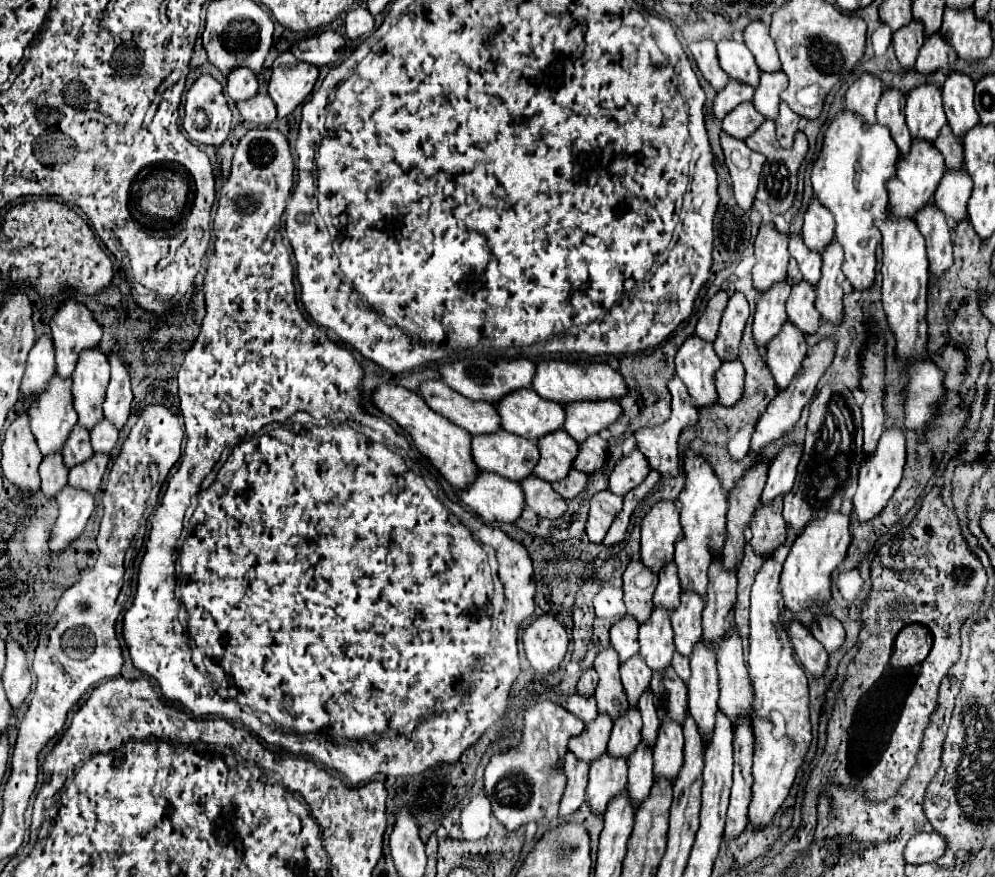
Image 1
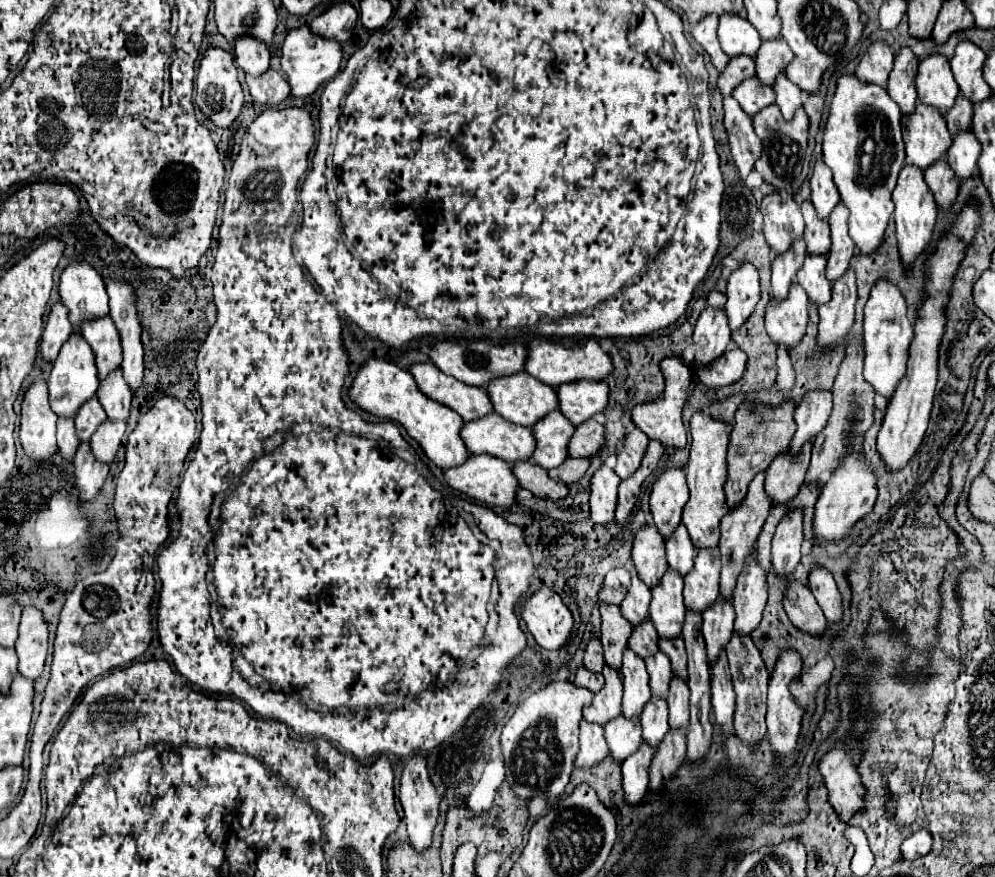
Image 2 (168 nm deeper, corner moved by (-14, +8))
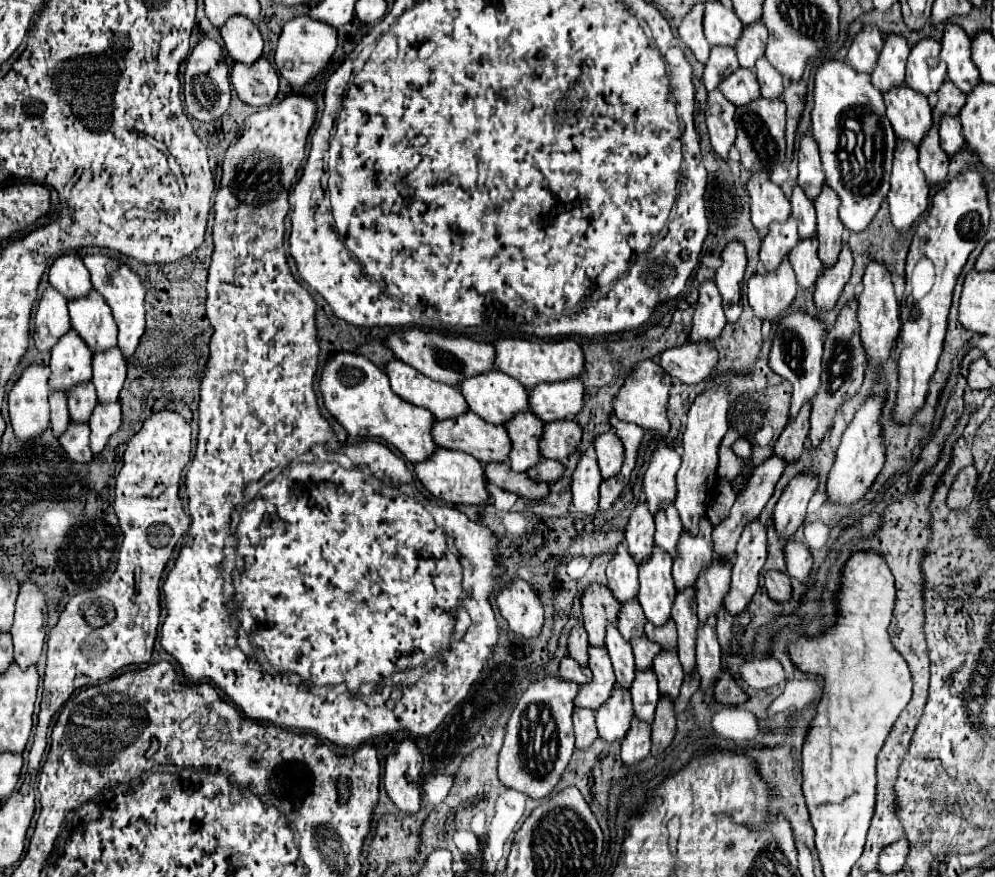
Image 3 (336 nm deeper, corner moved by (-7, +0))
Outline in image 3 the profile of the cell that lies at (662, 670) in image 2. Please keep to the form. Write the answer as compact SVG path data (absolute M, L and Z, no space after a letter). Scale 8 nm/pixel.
M645 636L633 640L631 646L633 646L637 670L649 670L649 668L653 668L653 658L661 652L661 646L657 646L657 642L647 640Z

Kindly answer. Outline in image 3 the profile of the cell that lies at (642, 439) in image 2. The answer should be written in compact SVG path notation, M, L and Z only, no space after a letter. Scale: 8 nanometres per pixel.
M605 432L595 438L595 452L597 452L597 462L603 478L613 478L619 474L625 458L625 448L621 446L617 434Z

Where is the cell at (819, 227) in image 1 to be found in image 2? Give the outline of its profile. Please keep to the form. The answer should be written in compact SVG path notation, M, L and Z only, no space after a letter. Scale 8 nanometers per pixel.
M822 160L814 162L814 172L810 176L810 200L822 220L828 220L832 208L840 202L840 196L836 194L836 186L832 182L832 174L828 166L824 166Z

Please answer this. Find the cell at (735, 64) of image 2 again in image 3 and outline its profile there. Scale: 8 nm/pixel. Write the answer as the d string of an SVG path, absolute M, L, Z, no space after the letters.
M713 46L709 62L705 64L705 74L703 74L707 92L713 92L721 84L721 78L729 76L733 70L739 70L735 50L727 46Z

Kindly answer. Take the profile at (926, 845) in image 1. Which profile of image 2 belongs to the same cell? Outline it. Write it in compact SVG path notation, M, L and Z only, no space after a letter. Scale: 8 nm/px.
M918 830L916 834L912 834L912 838L906 838L900 846L902 850L902 858L904 860L916 860L924 854L928 854L932 844L932 836L928 834L928 830Z

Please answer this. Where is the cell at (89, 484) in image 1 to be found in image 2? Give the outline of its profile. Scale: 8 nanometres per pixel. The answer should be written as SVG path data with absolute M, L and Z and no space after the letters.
M104 420L90 438L90 446L92 446L92 452L96 454L96 458L110 464L116 456L120 442L122 442L124 430L126 430L126 420L120 420L120 422Z

